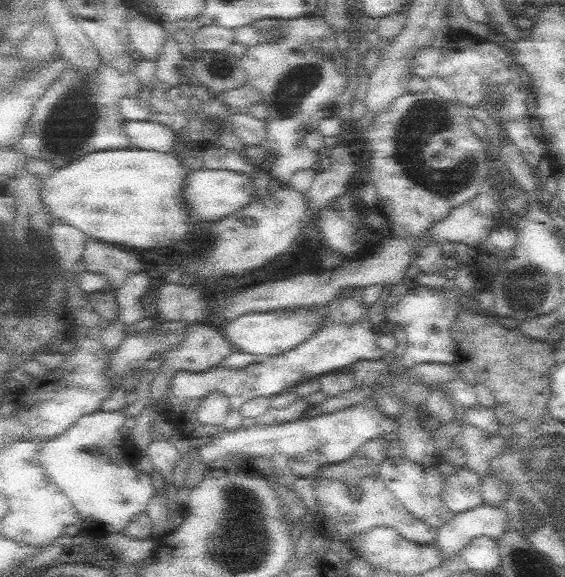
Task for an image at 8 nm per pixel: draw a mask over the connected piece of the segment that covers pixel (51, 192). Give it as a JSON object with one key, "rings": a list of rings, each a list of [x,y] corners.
{"rings":[[[120,149],[88,153],[72,160],[69,165],[55,171],[42,183],[42,203],[53,219],[66,221],[72,227],[84,231],[88,238],[104,243],[140,249],[167,247],[171,241],[184,240],[190,226],[194,225],[186,211],[184,199],[185,178],[189,170],[182,165],[174,152],[149,151],[144,149]]]}

